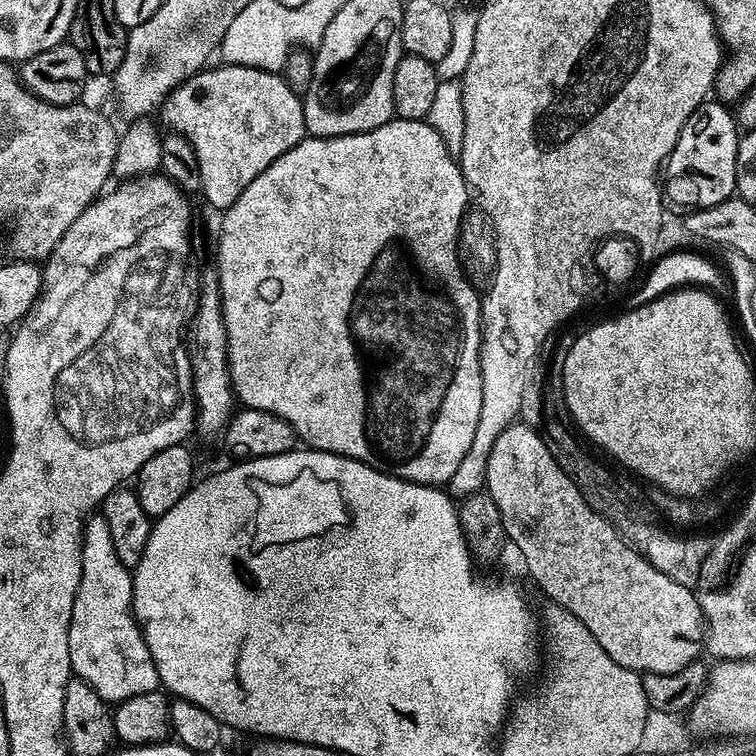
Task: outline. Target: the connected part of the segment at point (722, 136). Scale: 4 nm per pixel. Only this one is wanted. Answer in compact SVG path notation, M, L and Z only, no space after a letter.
M709 98L700 104L690 118L682 126L678 134L678 142L674 150L668 155L666 161L666 175L662 180L662 188L666 193L667 199L672 200L683 210L695 210L698 208L709 208L723 200L733 199L736 192L735 182L735 154L738 151L738 144L741 133L733 109L727 103L715 98Z

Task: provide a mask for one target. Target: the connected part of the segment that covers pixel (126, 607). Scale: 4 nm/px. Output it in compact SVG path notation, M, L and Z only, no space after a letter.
M93 514L84 521L82 538L82 578L78 582L78 594L74 598L74 610L70 618L70 666L75 679L85 680L100 697L115 706L126 698L138 694L155 692L161 687L160 675L150 658L150 650L144 641L144 634L136 617L132 615L132 572L118 562L114 542L110 538L110 526L102 514Z

